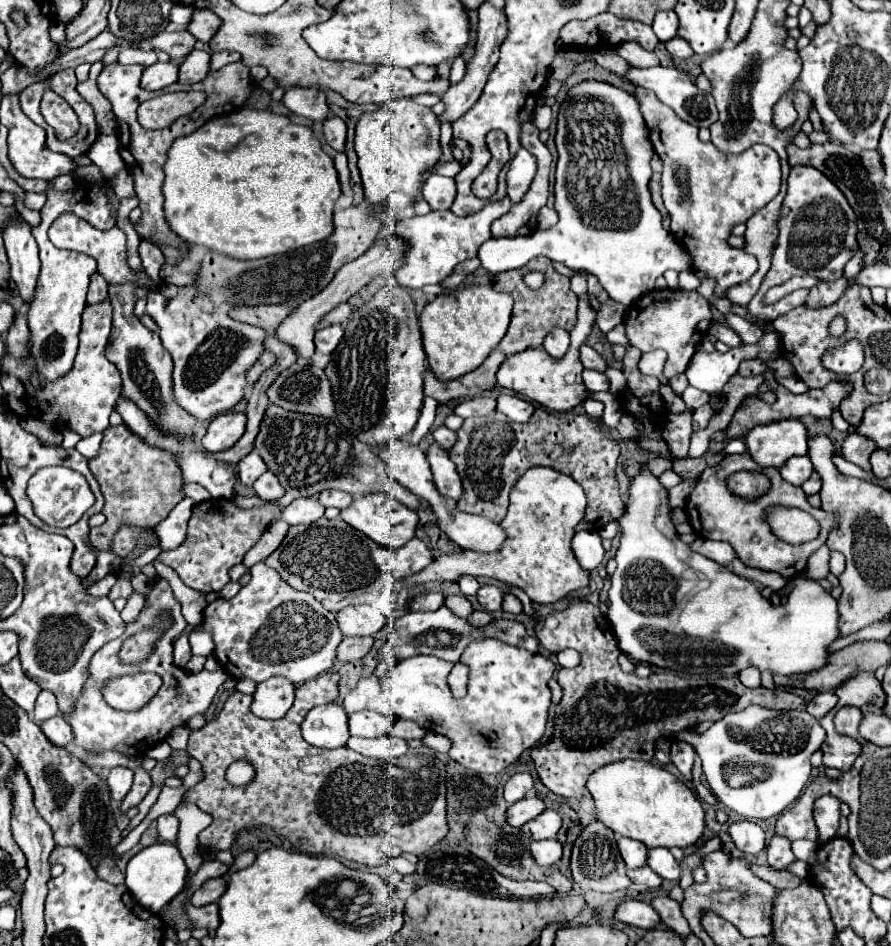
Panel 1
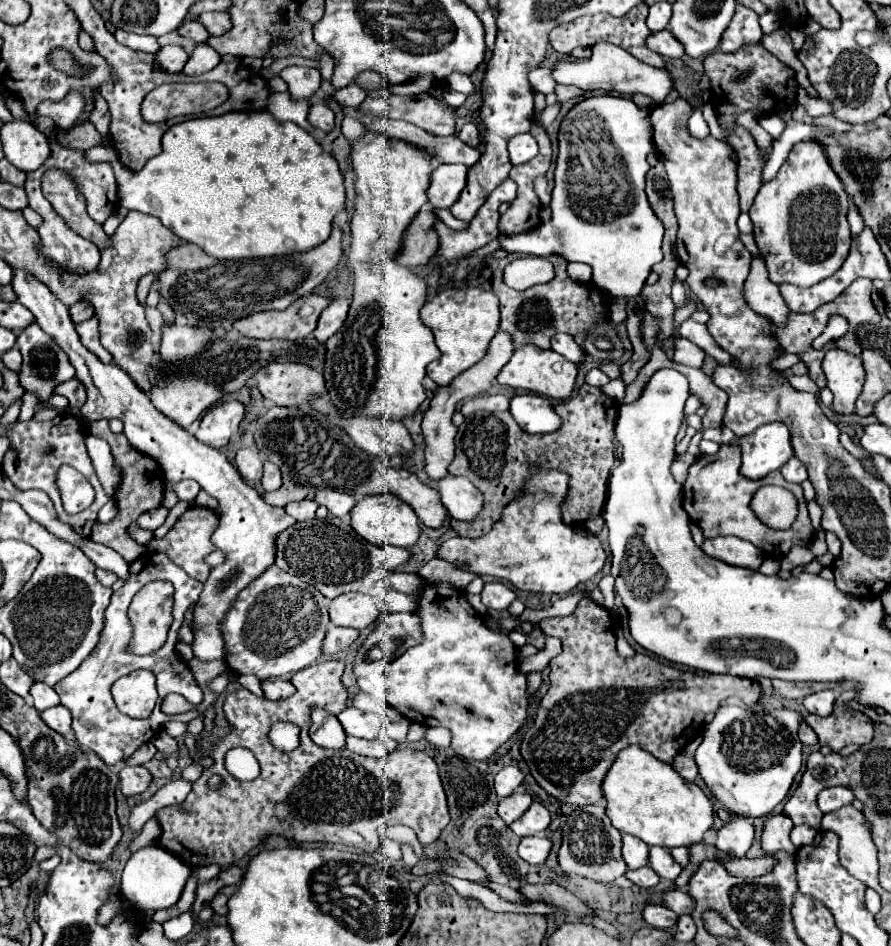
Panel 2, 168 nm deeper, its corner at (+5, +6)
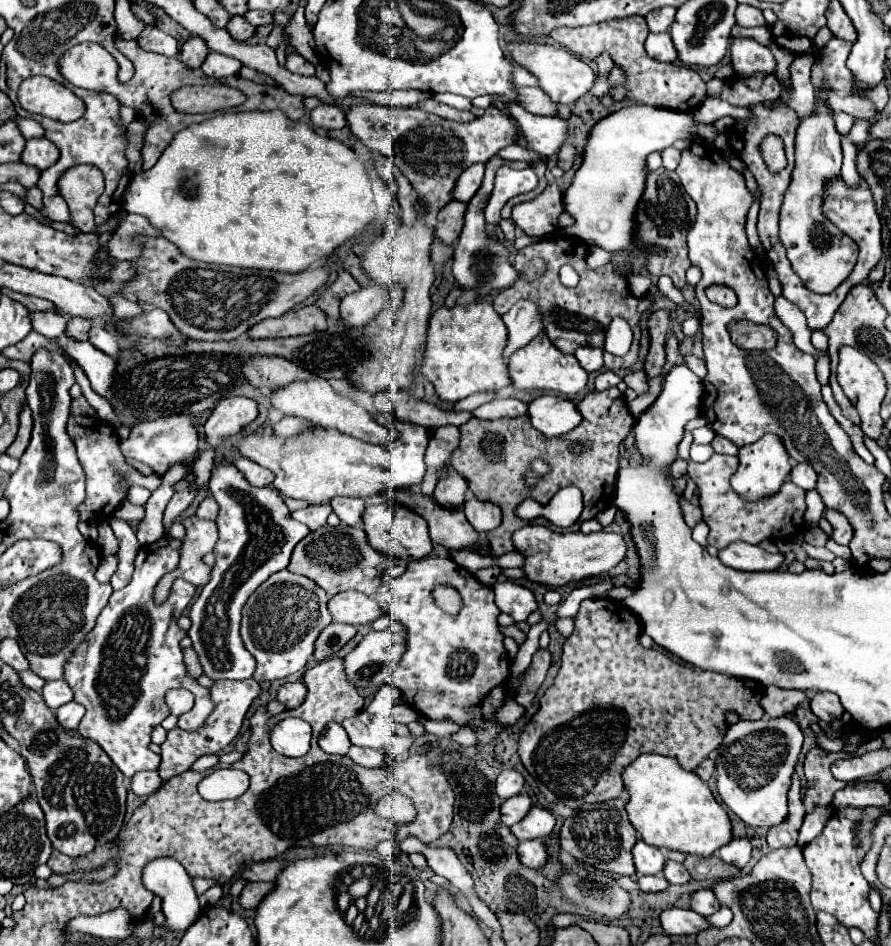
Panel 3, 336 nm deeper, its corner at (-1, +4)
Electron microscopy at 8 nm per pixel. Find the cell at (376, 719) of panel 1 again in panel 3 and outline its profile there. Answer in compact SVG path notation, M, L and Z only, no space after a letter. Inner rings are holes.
M360 711L354 717L344 719L342 727L346 729L346 733L354 745L372 747L372 749L382 749L394 735L392 723L380 721L368 711Z

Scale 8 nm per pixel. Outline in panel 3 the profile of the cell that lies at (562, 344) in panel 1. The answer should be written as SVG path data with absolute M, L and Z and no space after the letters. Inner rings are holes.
M578 347L574 351L574 357L582 365L582 369L586 369L588 373L600 371L602 365L604 365L604 361L602 361L602 349L596 349L596 347Z

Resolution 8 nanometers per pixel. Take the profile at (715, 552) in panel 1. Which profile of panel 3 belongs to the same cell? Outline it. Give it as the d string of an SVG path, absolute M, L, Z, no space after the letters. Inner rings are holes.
M734 541L718 551L718 559L738 571L776 571L784 561L782 553L768 553L758 545Z

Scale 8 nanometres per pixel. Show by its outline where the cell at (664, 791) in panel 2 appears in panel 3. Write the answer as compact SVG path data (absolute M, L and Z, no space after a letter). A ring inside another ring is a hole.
M644 753L624 769L622 779L630 795L626 803L628 819L648 845L694 855L712 855L730 841L732 827L724 807L696 773L682 769L672 757Z

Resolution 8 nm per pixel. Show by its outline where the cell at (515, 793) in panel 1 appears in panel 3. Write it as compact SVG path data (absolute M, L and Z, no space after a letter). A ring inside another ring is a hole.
M514 769L502 771L498 775L498 779L496 779L496 795L502 801L518 795L522 791L522 787L524 787L524 777L518 771L514 771Z

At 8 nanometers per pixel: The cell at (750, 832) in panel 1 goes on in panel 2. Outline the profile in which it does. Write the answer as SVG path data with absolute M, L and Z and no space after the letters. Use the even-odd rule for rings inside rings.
M738 817L726 823L722 829L718 829L716 837L716 849L732 855L732 857L744 857L754 841L754 827L748 819Z

